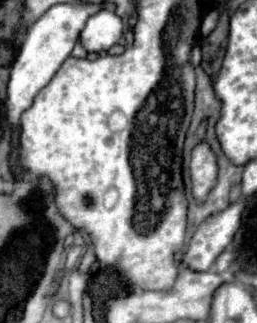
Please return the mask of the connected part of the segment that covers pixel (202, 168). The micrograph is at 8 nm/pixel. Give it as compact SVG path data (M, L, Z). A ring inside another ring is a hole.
M198 143L190 155L190 179L192 195L196 203L204 203L218 177L218 161L208 143Z

